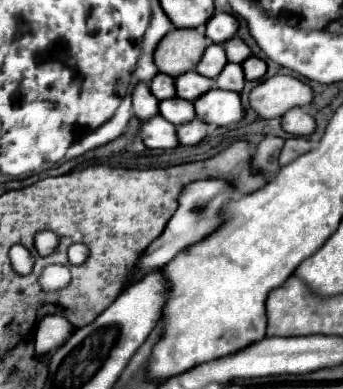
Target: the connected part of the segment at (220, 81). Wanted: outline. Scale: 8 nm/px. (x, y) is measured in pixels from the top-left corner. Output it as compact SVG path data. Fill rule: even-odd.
M227 64L223 68L223 72L217 76L215 86L221 90L233 90L233 92L241 92L245 86L245 74L243 68L239 64Z

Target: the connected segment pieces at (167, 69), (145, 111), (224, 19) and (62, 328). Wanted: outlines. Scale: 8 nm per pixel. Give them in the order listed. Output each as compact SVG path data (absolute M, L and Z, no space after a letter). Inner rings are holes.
M183 28L171 30L155 50L155 64L159 72L177 78L189 70L195 70L201 54L207 48L205 28ZM167 64L167 66L163 66Z
M137 84L137 88L133 90L133 112L139 120L149 120L153 116L159 114L157 110L157 98L153 98L151 90L147 84Z
M215 14L207 24L207 38L213 40L215 44L225 44L229 38L235 36L239 24L237 18L231 14Z
M45 316L35 330L35 354L37 358L53 354L53 350L59 350L61 344L65 344L71 334L73 326L63 316Z

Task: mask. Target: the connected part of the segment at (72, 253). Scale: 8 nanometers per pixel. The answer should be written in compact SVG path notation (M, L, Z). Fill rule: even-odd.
M73 244L69 248L69 262L71 264L81 264L81 262L85 262L87 256L89 256L89 250L83 244Z

